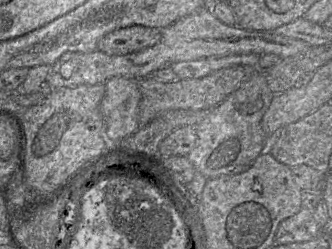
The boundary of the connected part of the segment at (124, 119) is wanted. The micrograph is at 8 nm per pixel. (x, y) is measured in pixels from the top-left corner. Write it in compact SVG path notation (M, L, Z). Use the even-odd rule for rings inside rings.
M113 77L105 82L100 112L105 133L111 141L120 142L139 128L141 91L138 80Z

